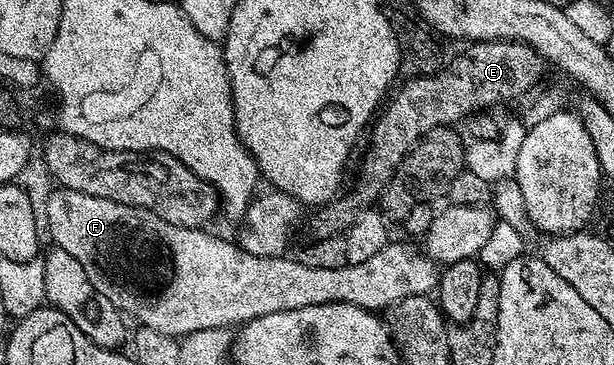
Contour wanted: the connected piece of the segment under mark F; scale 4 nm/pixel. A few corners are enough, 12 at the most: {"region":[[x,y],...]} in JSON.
{"region":[[69,187],[51,242],[125,316],[183,337],[345,303],[431,296],[390,241],[342,269],[254,257]]}

